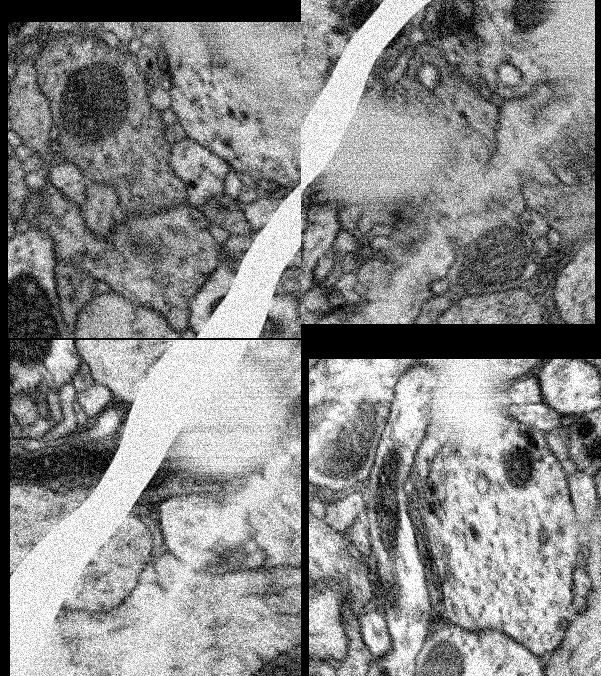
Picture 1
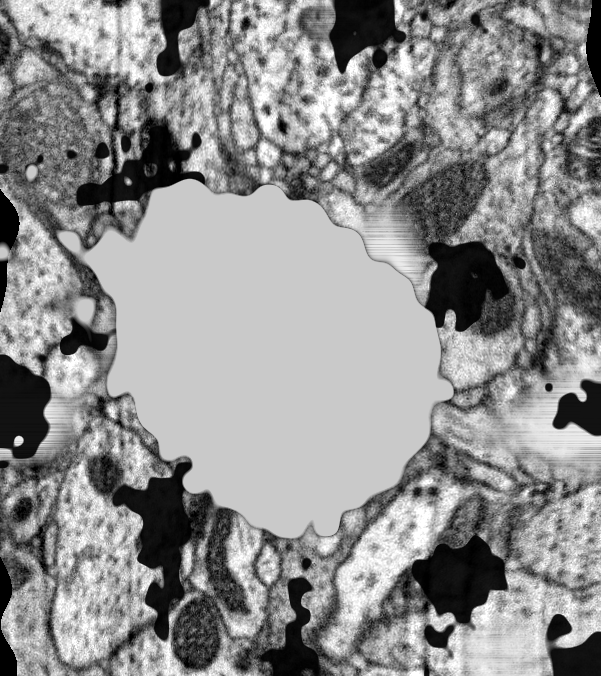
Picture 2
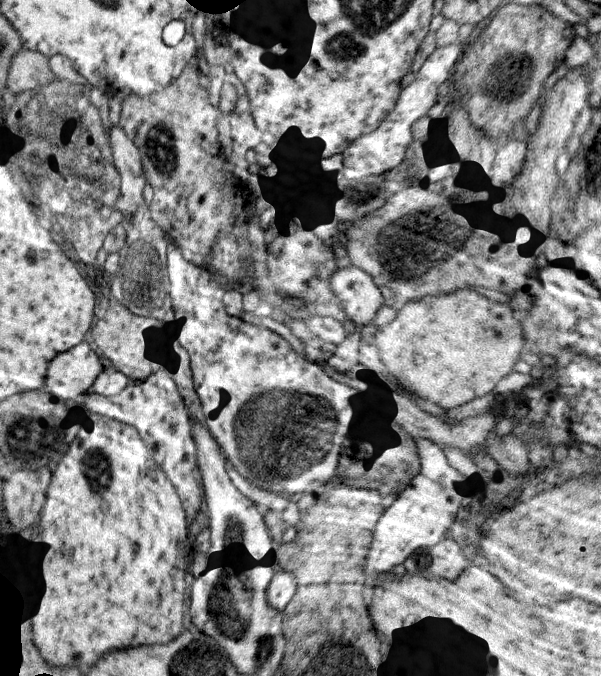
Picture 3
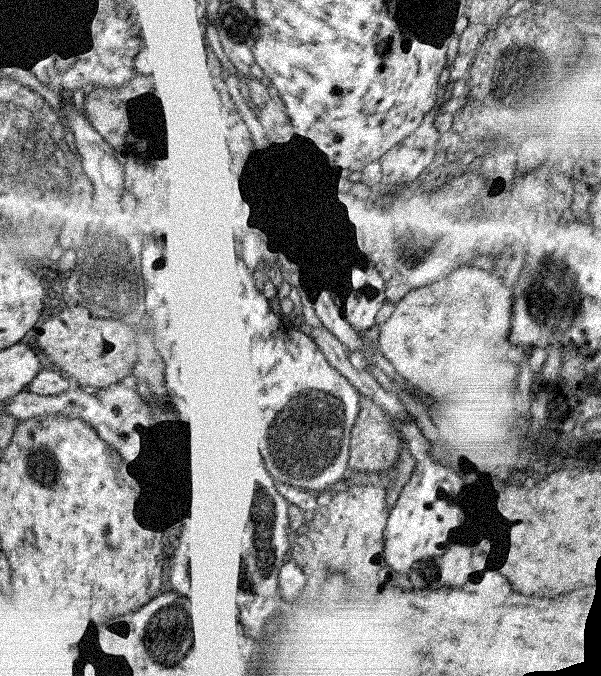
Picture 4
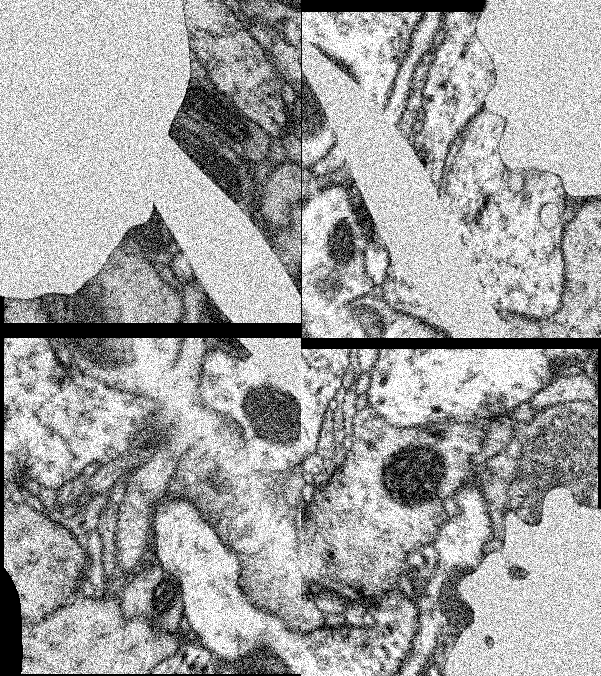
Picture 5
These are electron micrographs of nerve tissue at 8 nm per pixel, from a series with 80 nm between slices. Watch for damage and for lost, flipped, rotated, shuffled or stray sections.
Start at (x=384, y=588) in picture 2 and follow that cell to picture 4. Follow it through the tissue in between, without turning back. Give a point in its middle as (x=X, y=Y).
(x=424, y=519)

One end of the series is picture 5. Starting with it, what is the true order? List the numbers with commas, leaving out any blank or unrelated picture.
5, 2, 3, 4, 1

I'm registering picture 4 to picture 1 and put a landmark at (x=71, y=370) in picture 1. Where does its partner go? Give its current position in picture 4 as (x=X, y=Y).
(x=512, y=351)

